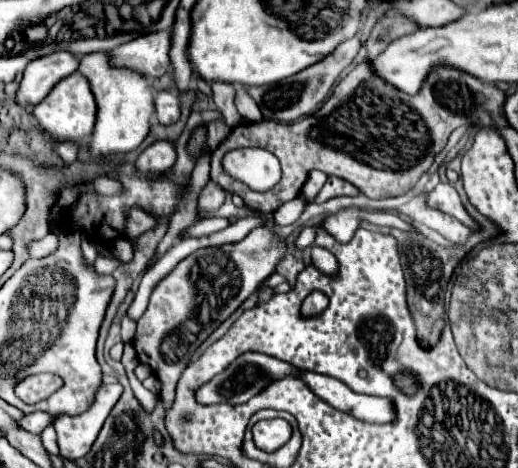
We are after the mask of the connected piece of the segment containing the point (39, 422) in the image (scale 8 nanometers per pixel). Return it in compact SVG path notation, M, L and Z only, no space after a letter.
M30 413L30 415L24 415L20 421L18 421L18 425L22 425L22 429L26 429L26 431L30 431L30 433L36 433L36 435L40 435L42 431L44 431L44 427L46 425L50 425L52 423L52 415L46 415L46 413Z

